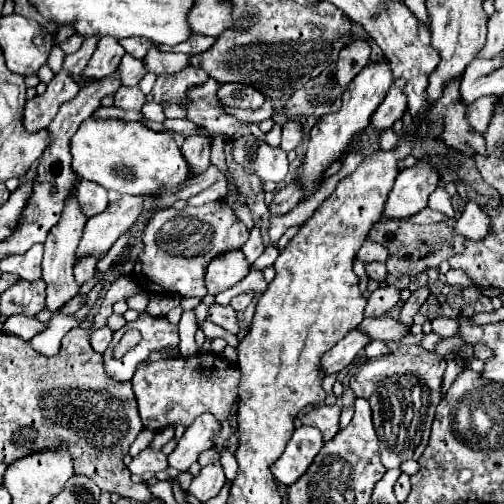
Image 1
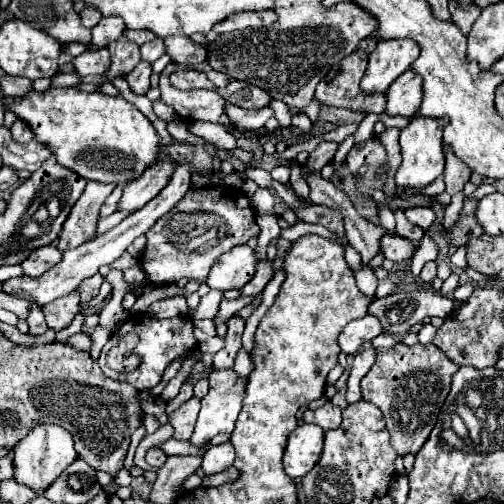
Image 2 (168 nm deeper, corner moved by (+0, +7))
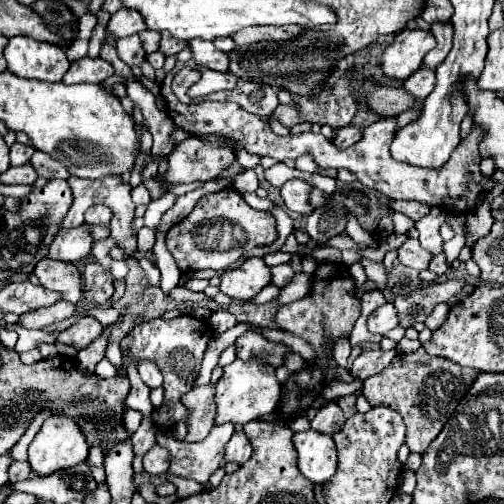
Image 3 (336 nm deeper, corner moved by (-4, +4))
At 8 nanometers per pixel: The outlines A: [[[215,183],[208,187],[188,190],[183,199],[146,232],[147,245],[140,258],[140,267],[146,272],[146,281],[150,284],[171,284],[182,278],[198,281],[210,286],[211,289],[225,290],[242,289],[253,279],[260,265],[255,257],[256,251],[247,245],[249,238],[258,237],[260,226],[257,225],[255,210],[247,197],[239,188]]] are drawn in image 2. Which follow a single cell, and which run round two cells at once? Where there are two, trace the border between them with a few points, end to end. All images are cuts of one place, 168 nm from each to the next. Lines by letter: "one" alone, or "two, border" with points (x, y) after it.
A: two, border (246, 245), (237, 245), (222, 254), (210, 268), (205, 278), (206, 281)

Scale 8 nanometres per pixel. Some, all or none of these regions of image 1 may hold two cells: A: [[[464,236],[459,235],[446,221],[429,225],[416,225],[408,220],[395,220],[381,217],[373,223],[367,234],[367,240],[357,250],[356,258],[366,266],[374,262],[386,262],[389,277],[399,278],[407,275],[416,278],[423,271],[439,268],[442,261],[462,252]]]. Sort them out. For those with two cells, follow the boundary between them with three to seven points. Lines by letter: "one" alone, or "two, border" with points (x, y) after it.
A: two, border (367, 240), (378, 242), (385, 249), (388, 253), (386, 261)

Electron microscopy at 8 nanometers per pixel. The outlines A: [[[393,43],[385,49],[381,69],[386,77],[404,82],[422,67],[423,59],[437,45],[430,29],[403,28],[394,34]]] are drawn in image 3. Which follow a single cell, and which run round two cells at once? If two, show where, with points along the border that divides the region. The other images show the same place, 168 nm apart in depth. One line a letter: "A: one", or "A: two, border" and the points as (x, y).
A: one

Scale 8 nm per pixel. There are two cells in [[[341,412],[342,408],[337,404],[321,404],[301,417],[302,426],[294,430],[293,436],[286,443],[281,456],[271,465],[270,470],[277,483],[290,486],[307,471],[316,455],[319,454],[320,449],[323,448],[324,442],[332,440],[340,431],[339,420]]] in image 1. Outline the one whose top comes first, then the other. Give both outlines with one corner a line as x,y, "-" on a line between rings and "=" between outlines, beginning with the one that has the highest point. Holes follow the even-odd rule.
339,405
316,406
312,411
301,417
301,423
305,426
313,426
321,431
324,442
332,440
340,431
339,420
342,408
=
297,427
279,459
271,465
273,478
277,483
292,485
307,471
323,445
322,433
316,427

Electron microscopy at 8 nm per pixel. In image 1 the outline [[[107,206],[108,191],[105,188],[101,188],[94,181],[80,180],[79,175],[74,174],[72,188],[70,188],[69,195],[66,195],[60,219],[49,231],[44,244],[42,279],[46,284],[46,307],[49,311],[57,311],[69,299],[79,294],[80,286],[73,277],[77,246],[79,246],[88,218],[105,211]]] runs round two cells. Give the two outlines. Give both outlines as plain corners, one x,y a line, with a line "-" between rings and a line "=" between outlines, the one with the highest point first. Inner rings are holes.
74,174
72,188
70,188
69,195
66,195
65,206
62,208
60,219
49,231
44,244
42,279
46,284
46,307
51,312
62,308
69,299
72,299
72,297
75,297
80,292
80,286
73,277
73,268
76,263
77,246
79,246
83,228
85,228
88,217
82,211
81,204
79,204
77,198
79,183
79,175
=
80,180
77,198
88,218
105,211
108,206
108,191
94,181

